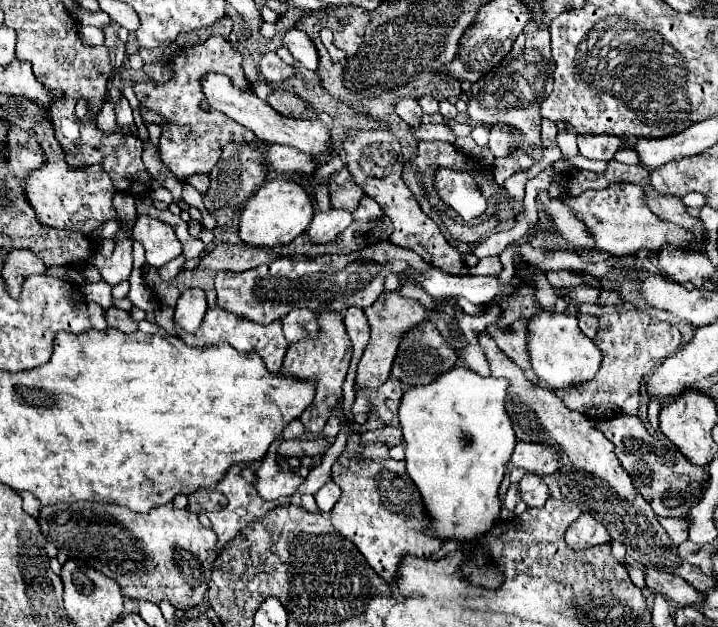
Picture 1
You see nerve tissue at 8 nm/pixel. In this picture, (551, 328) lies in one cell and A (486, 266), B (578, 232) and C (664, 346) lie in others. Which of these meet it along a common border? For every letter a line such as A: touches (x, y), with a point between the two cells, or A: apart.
A: apart
B: apart
C: touches (597, 372)

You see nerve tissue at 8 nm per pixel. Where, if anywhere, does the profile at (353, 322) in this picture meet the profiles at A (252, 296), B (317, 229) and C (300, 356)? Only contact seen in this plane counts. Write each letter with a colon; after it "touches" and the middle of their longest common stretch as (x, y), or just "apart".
A: touches (350, 307)
B: apart
C: touches (349, 341)

